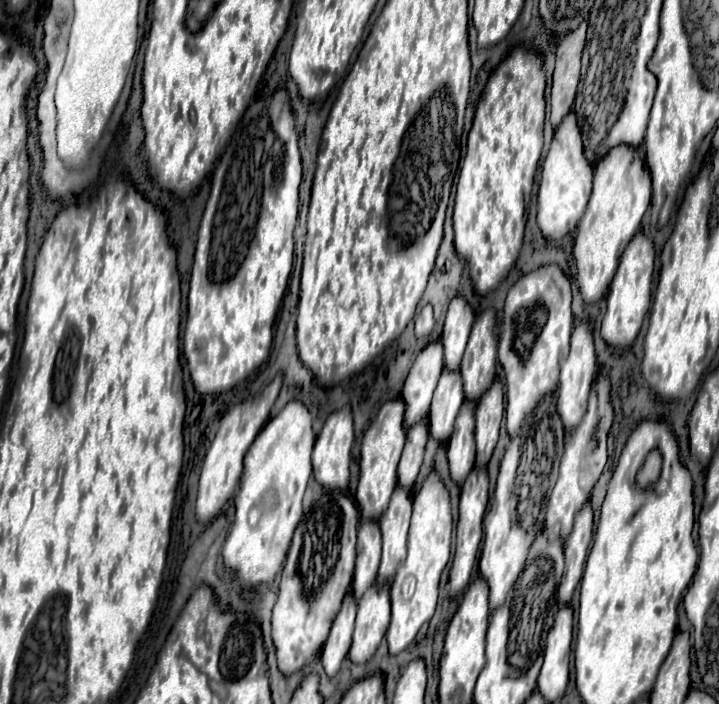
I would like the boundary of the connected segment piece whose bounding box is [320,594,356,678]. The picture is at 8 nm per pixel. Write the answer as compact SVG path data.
M352 594L344 598L344 604L332 624L330 636L322 648L322 666L328 674L328 678L334 678L340 670L342 660L346 658L350 644L352 644L352 632L354 632L354 618L356 618L356 600Z

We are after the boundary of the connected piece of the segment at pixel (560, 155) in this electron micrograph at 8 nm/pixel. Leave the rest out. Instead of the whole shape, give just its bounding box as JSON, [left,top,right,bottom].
[538,112,594,240]

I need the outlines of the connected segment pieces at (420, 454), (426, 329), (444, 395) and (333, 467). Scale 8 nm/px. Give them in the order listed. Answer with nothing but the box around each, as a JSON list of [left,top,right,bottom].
[[398,424,428,490],[414,304,436,338],[428,372,464,442],[312,408,354,490]]

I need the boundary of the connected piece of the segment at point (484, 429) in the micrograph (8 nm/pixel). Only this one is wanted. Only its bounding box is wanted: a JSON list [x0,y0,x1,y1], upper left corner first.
[474,380,504,468]

